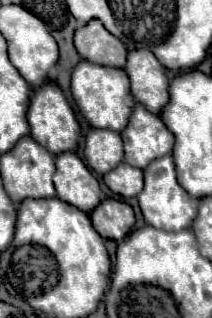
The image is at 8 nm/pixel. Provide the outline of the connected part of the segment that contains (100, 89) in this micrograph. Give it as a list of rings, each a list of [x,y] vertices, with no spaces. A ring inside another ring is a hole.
[[[80,61],[72,71],[72,97],[88,119],[88,123],[96,129],[112,129],[122,131],[134,107],[134,97],[130,93],[130,79],[124,69],[104,67],[90,61]]]

